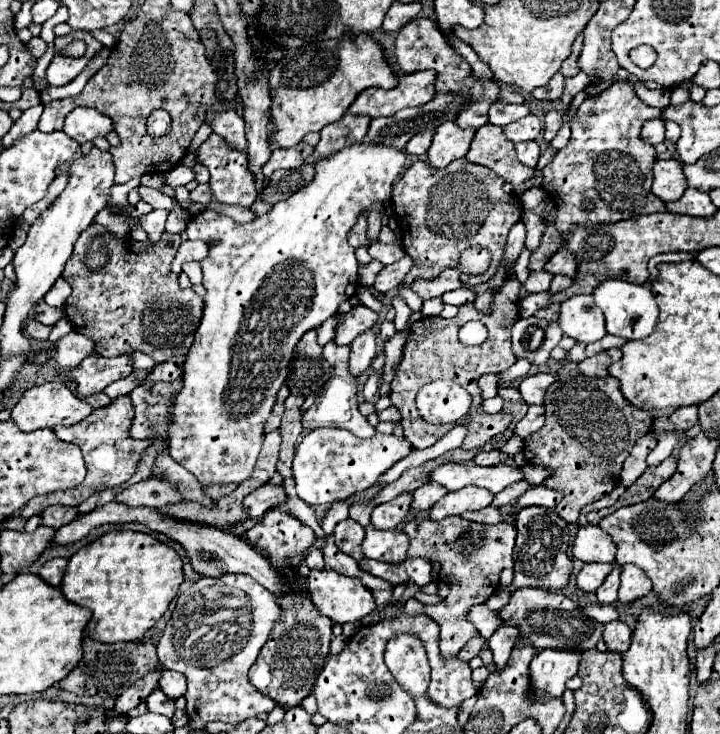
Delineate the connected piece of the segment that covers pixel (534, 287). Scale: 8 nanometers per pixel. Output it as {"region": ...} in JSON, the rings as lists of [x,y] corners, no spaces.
{"region":[[[547,270],[531,272],[529,278],[527,278],[527,282],[525,282],[525,288],[527,288],[529,294],[531,294],[531,292],[545,292],[545,290],[549,290],[551,280],[553,280],[553,274],[547,272]]]}

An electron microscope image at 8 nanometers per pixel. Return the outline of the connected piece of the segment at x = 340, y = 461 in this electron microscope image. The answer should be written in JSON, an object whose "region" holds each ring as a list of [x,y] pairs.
{"region":[[[319,428],[315,432],[307,432],[297,446],[293,460],[297,494],[309,506],[331,506],[333,502],[371,488],[385,470],[405,458],[411,450],[411,442],[395,434],[375,434],[369,440],[361,440],[351,432],[337,428]]]}

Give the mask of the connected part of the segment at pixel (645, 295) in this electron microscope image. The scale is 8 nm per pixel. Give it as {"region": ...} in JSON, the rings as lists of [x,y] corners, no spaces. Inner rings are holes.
{"region":[[[605,280],[603,284],[599,284],[599,288],[595,288],[593,298],[605,314],[607,332],[613,336],[621,336],[625,340],[647,338],[659,320],[659,306],[647,286],[627,284],[623,280]]]}

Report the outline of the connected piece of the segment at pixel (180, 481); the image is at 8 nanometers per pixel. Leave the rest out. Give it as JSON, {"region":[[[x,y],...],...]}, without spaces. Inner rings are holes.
{"region":[[[167,452],[157,458],[157,468],[161,470],[159,478],[151,478],[147,482],[133,484],[115,496],[115,502],[127,506],[149,506],[161,508],[175,500],[197,500],[203,506],[215,506],[211,498],[203,494],[195,476],[181,468]]]}

